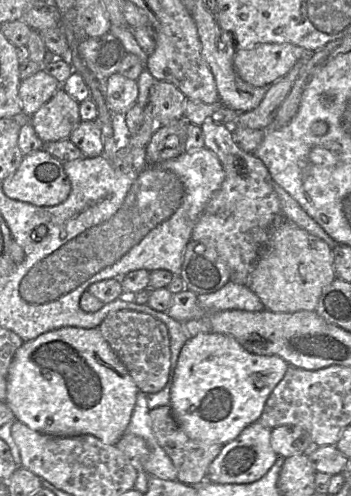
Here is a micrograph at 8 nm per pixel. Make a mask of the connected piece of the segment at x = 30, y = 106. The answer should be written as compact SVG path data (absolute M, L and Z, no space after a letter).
M40 69L35 74L21 80L19 84L19 98L22 107L22 113L32 116L40 107L46 104L53 94L60 87L60 84L53 76L47 74L43 69Z

